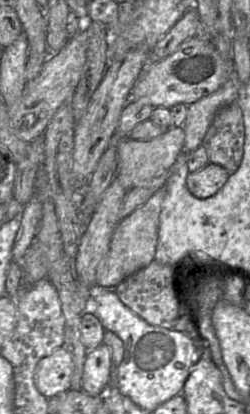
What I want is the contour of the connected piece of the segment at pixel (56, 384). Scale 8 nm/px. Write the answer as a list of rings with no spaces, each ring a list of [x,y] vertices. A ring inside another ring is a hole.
[[[64,347],[54,350],[42,358],[34,372],[34,383],[46,398],[52,398],[71,389],[74,362]]]

